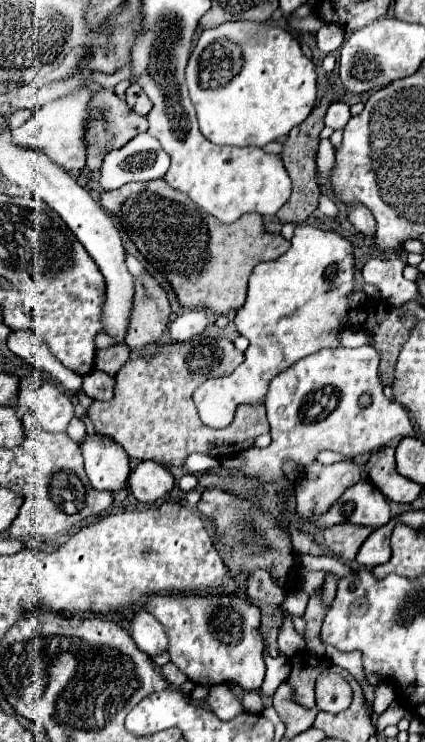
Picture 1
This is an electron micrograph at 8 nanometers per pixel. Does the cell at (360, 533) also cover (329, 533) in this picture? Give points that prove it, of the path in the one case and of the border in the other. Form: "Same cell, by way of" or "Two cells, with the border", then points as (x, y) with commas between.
Same cell, by way of (344, 533)

